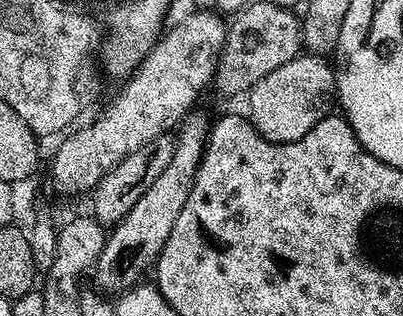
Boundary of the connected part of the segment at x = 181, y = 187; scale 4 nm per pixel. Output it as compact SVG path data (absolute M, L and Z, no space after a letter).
M188 116L182 122L175 142L175 154L168 169L154 180L153 185L133 205L133 209L108 232L107 242L94 258L95 281L104 294L122 295L128 289L135 288L144 280L143 272L146 269L148 272L158 261L159 253L173 231L173 223L177 223L177 215L181 215L181 207L185 207L185 199L189 199L189 191L195 182L195 172L203 160L209 121L195 116Z

